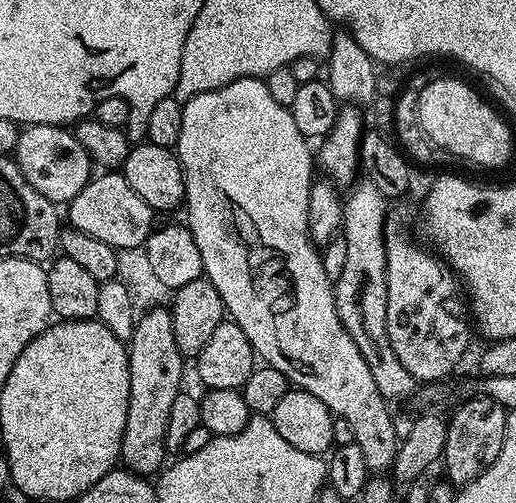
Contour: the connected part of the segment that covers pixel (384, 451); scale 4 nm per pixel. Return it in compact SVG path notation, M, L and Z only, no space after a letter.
M249 76L228 82L216 90L196 94L191 100L183 103L182 113L184 114L184 122L180 122L180 138L178 139L176 155L182 164L182 172L186 175L186 198L184 201L186 217L184 217L184 223L196 242L196 250L202 259L205 279L210 280L212 286L216 286L222 299L222 307L228 313L229 319L238 324L240 330L244 330L244 334L248 334L248 342L261 359L262 356L266 359L263 361L269 367L280 370L280 374L287 376L293 387L302 388L308 394L316 394L316 398L320 398L320 402L324 402L324 406L328 406L335 416L348 418L348 423L352 426L354 443L358 444L364 453L364 462L370 467L371 473L382 474L393 469L400 443L393 430L394 417L391 410L386 409L389 408L388 401L376 388L376 381L372 378L372 370L368 370L368 362L365 361L364 355L357 348L352 334L345 329L337 316L334 284L328 278L328 274L324 274L324 262L319 245L310 239L308 194L310 193L310 185L316 176L316 162L312 157L311 145L306 137L300 134L300 130L296 130L296 122L292 122L289 107L276 102L276 98L272 98L272 94L268 94L265 79Z

